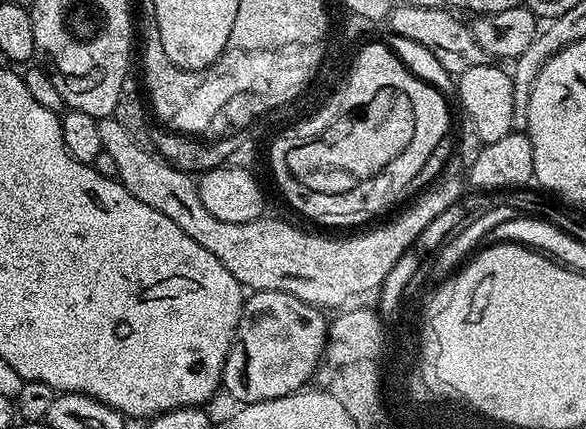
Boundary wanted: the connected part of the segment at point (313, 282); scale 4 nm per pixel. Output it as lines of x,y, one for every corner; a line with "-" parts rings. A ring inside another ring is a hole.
116,116
100,118
99,135
103,138
103,150
116,162
116,180
120,181
122,187
131,195
135,195
139,203
147,203
147,207
155,207
159,215
167,215
167,219
171,219
175,227
183,227
183,231
187,231
187,235
191,235
191,239
195,239
199,247
207,247
207,251
211,251
211,255
215,255
215,259
219,259
219,263
223,263
223,267
227,267
227,271
231,271
231,275
235,275
237,282
246,290
283,291
325,311
344,306
349,303
344,301
349,301
360,293
369,293
372,289
373,292
380,290
383,279
387,279
387,271
391,271
391,267
399,263
402,255
417,244
419,235
423,235
423,231
434,219
443,215
447,207
462,200
467,189
462,178
461,182
457,177
442,175
432,185
420,190
418,197
421,198
414,205
407,206
394,221
379,226
374,233
361,233
358,237
320,237
317,233
304,233
285,221
276,221
275,218
269,217
270,215
262,215
251,223
223,223
223,219
215,219
215,215
211,215
211,211
203,207
203,199
199,199
197,181
190,174
179,171
156,153
140,145
131,135
131,131
127,131
127,127
123,127
123,123
117,121

